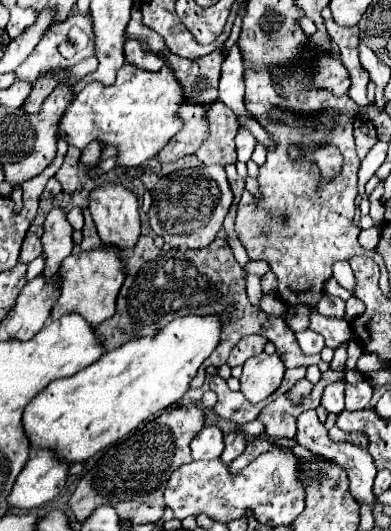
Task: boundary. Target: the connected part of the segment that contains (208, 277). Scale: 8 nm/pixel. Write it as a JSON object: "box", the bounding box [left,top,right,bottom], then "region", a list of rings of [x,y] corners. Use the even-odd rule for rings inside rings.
{"box":[97,238,329,388],"region":[[[139,238],[135,248],[123,252],[123,258],[127,262],[127,278],[117,298],[117,312],[113,318],[107,320],[107,328],[97,328],[97,332],[103,332],[99,334],[99,338],[105,342],[107,350],[115,350],[121,344],[133,340],[135,336],[153,336],[177,316],[219,314],[225,318],[223,340],[219,348],[207,358],[209,362],[203,364],[191,388],[199,388],[203,384],[207,366],[225,364],[235,344],[249,334],[261,334],[267,340],[271,340],[277,346],[277,354],[283,358],[285,368],[317,364],[321,372],[329,370],[329,364],[323,362],[321,356],[305,356],[301,352],[293,330],[285,324],[283,318],[281,322],[275,322],[273,316],[253,308],[245,290],[245,270],[237,264],[225,240],[215,240],[209,246],[199,250],[185,250],[185,252],[167,250],[165,252],[163,248],[155,246],[153,238]],[[207,284],[209,284],[209,292],[207,292]]]}

